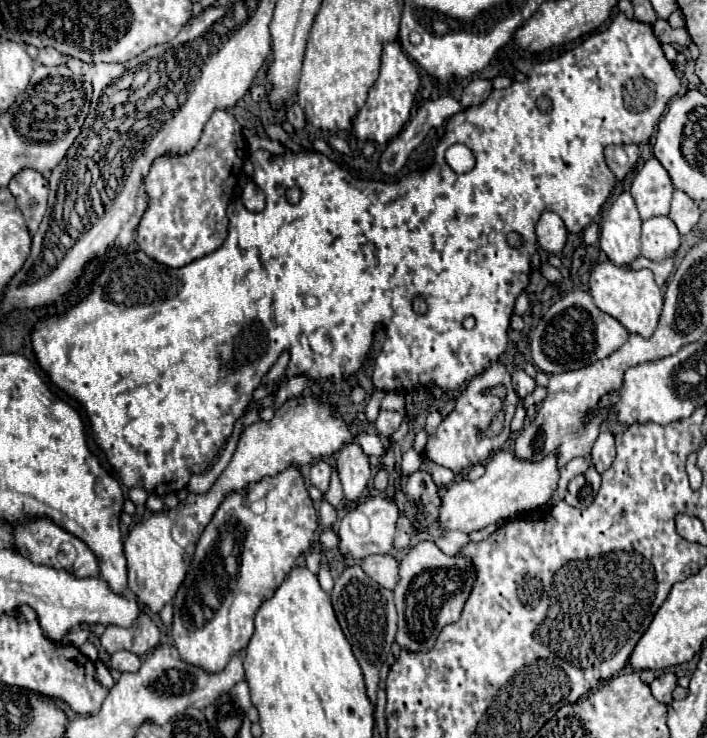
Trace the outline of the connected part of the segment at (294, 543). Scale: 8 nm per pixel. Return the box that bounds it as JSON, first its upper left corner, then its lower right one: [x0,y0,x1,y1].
[172,467,316,673]

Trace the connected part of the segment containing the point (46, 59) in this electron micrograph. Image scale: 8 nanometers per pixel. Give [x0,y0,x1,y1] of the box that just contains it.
[36,47,68,66]

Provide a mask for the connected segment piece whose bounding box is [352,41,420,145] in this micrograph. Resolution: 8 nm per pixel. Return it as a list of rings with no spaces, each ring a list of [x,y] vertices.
[[[388,41],[384,43],[384,53],[382,53],[382,67],[380,67],[380,77],[370,89],[370,95],[364,103],[364,107],[356,113],[352,119],[352,135],[362,141],[374,141],[374,143],[388,143],[394,139],[404,123],[410,119],[412,103],[416,97],[416,91],[420,87],[420,75],[416,65],[408,59],[408,55],[402,51],[398,41]]]

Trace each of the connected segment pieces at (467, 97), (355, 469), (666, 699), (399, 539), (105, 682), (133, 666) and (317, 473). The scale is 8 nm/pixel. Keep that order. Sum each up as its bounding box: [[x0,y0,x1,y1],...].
[[462,79,492,107],[338,443,372,501],[650,673,676,705],[394,517,412,549],[95,661,114,689],[110,651,140,671],[310,461,332,493]]

